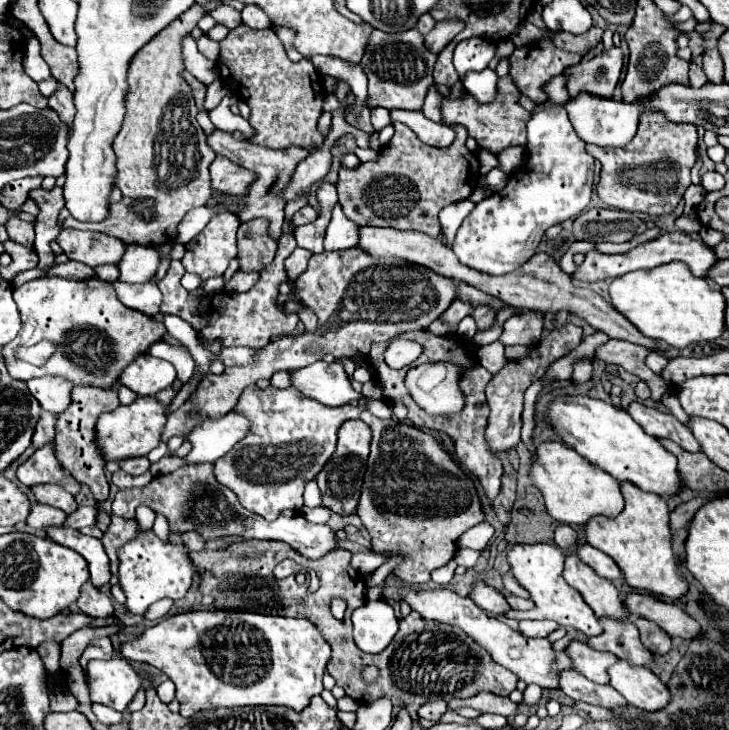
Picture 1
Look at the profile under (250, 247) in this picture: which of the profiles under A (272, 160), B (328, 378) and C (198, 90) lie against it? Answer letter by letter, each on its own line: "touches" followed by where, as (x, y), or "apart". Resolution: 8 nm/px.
A: touches (268, 225)
B: apart
C: apart

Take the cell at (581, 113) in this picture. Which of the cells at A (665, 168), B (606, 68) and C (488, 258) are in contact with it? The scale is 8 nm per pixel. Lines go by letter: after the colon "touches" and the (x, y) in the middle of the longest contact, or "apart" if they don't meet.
A: touches (627, 142)
B: touches (590, 94)
C: touches (572, 125)

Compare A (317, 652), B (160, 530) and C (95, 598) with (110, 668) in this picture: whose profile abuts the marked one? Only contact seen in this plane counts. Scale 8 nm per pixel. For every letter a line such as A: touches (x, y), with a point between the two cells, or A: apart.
A: touches (125, 659)
B: apart
C: apart

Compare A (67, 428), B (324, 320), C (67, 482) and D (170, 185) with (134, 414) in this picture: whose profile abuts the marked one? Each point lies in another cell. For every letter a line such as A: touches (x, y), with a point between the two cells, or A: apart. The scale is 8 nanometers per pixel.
A: touches (96, 432)
B: touches (163, 428)
C: apart
D: apart

